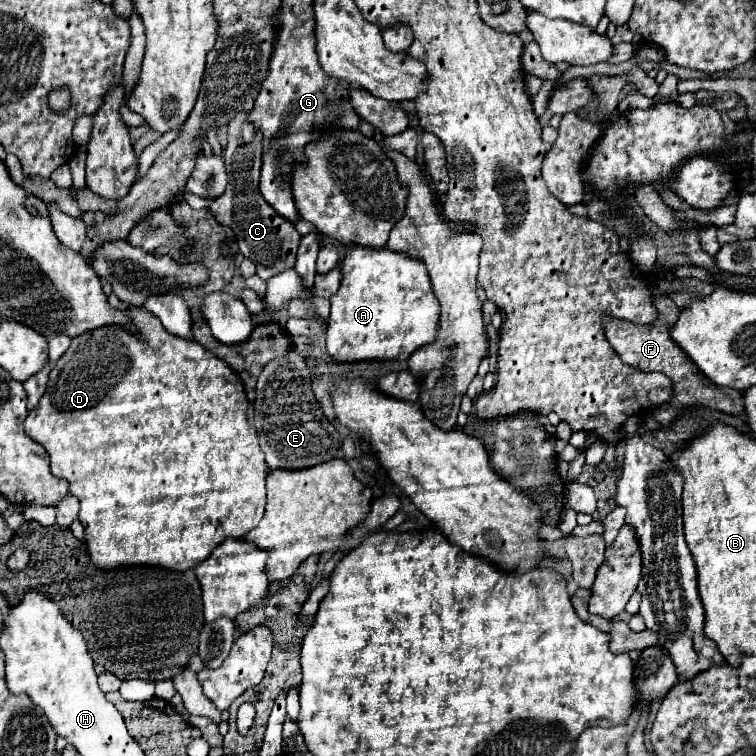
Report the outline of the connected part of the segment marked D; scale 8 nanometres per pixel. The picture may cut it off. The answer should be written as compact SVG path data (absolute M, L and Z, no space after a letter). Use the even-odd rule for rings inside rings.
M143 307L129 309L129 313L133 325L141 331L141 337L131 335L119 327L103 327L73 339L69 351L55 365L51 365L47 391L39 405L29 411L25 419L25 433L35 443L45 447L51 459L51 473L69 481L69 491L79 499L79 521L85 527L87 551L97 569L111 571L115 567L127 565L149 565L171 571L187 571L199 565L199 561L205 561L219 543L229 537L243 539L261 521L265 509L265 479L269 471L263 461L263 451L259 447L257 431L253 425L253 407L249 405L243 383L235 371L199 343L167 333L161 321Z

